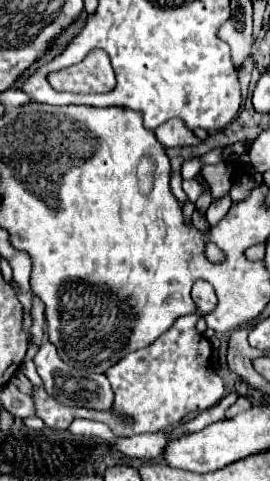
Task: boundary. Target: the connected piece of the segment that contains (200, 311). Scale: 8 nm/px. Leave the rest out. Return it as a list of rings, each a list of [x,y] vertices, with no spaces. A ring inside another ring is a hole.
[[[199,279],[193,285],[191,297],[197,305],[197,311],[185,317],[179,317],[175,325],[163,333],[153,345],[133,351],[127,357],[123,357],[117,365],[109,367],[105,371],[113,393],[115,393],[115,403],[113,411],[91,411],[83,407],[67,407],[57,403],[53,397],[47,395],[43,387],[33,387],[31,399],[35,403],[35,415],[43,419],[43,423],[51,429],[65,431],[73,419],[91,419],[91,421],[101,421],[107,423],[111,429],[119,429],[119,417],[121,413],[129,413],[135,423],[127,429],[155,429],[157,431],[167,431],[183,421],[183,417],[191,411],[205,411],[207,407],[213,407],[221,401],[225,389],[221,377],[215,373],[213,363],[211,363],[211,353],[213,347],[205,335],[201,335],[195,329],[195,323],[215,311],[217,305],[217,295],[211,283]]]

